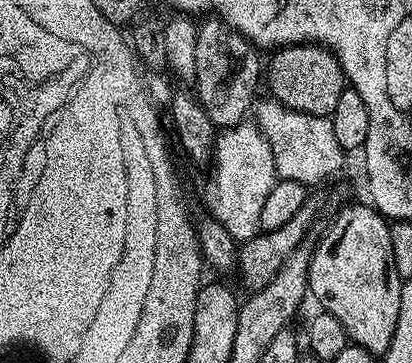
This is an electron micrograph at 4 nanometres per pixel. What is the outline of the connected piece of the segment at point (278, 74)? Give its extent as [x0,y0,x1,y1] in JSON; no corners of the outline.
[266,44,346,117]

